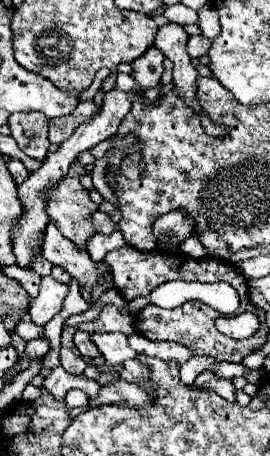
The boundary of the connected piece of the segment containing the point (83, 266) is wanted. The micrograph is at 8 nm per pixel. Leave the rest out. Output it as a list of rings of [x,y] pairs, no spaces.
[[[52,220],[46,224],[46,230],[42,234],[42,254],[46,260],[64,268],[78,280],[80,292],[86,302],[96,304],[100,300],[98,296],[94,298],[92,292],[94,292],[94,286],[100,280],[100,276],[108,270],[108,266],[104,262],[96,264],[84,248],[72,246],[72,242],[60,234],[56,222],[52,222]]]

